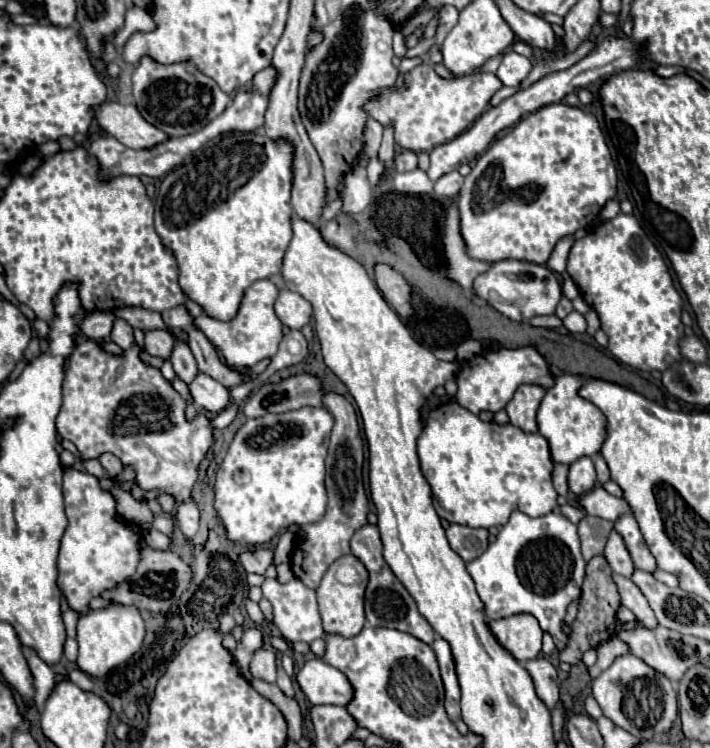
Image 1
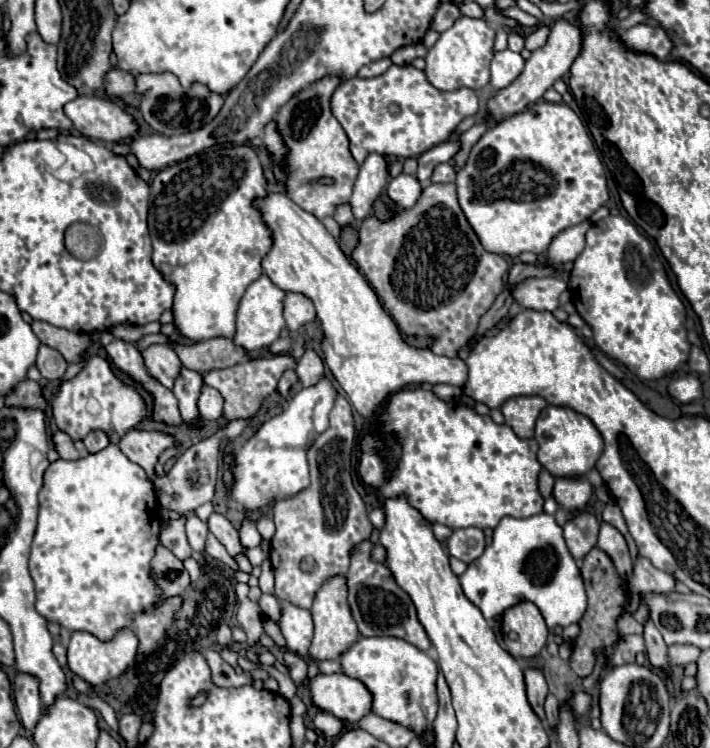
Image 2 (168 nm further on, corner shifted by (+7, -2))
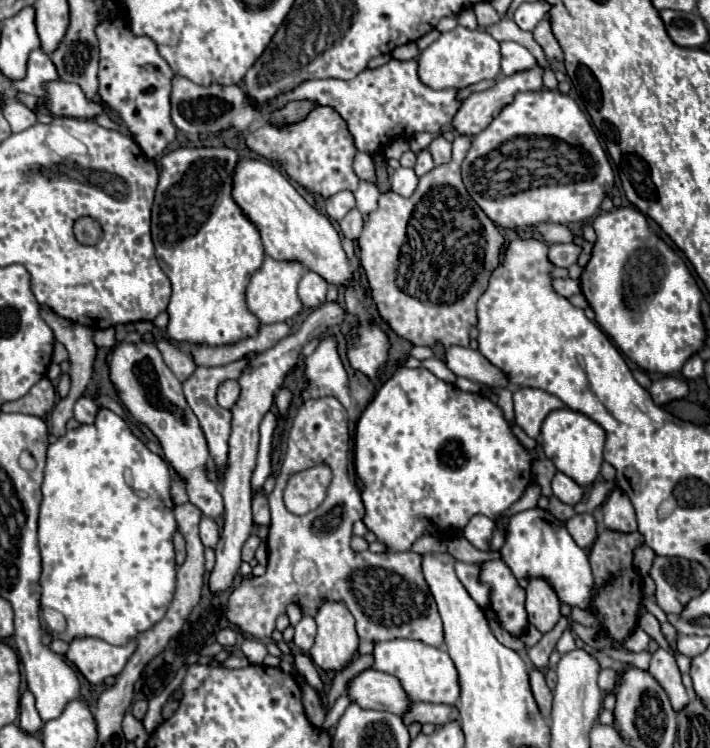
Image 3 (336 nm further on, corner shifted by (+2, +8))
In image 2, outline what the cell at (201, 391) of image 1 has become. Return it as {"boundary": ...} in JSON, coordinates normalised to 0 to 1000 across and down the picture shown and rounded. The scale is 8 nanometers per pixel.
{"boundary":[[[286,516],[280,537],[277,537],[277,545],[280,545],[280,553],[289,561],[306,561],[314,553],[311,527],[303,519],[297,519],[297,516]]]}

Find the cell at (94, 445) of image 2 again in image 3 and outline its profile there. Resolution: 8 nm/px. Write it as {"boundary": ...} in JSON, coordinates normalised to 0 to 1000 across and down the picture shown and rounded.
{"boundary":[[[113,529],[104,543],[104,559],[113,567],[130,567],[138,551],[138,540],[127,529]]]}

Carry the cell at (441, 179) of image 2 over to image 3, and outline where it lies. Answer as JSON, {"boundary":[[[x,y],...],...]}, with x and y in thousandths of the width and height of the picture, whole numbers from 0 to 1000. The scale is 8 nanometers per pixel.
{"boundary":[[[617,182],[606,190],[603,203],[608,206],[614,219],[628,219],[628,217],[634,217],[634,209],[637,209],[637,193],[625,182]]]}

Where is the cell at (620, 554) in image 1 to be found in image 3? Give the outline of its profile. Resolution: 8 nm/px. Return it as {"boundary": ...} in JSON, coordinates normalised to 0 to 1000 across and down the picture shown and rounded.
{"boundary":[[[865,652],[856,663],[856,668],[848,674],[851,684],[851,701],[859,709],[876,709],[876,711],[893,711],[896,709],[896,687],[887,666],[873,655]]]}

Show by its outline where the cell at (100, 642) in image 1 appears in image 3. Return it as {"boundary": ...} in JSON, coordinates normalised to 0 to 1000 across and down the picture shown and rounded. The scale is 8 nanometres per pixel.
{"boundary":[[[104,853],[93,880],[115,898],[127,914],[144,914],[149,906],[166,904],[172,898],[189,869],[189,856],[183,856],[175,866],[163,866],[138,853]]]}

